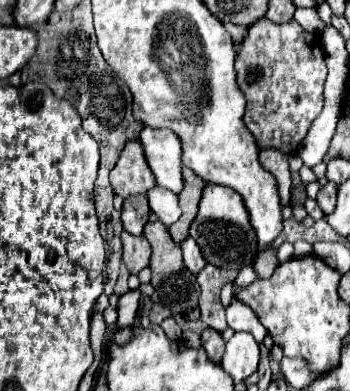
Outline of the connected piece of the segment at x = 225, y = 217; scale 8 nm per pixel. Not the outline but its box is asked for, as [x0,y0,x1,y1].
[190,184,258,268]

